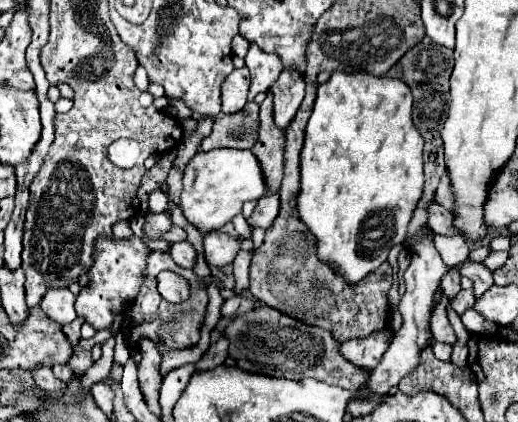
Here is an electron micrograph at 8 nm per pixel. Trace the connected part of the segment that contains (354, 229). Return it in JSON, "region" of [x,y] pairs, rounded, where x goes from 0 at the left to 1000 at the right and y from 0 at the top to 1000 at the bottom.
{"region":[[[649,168],[649,173],[641,173],[637,192],[614,201],[614,230],[606,239],[606,258],[602,258],[602,273],[598,273],[598,287],[591,301],[591,329],[587,329],[587,348],[583,348],[583,367],[579,367],[579,410],[583,410],[583,424],[579,424],[575,505],[614,566],[614,604],[622,618],[641,628],[653,647],[660,647],[672,671],[683,675],[687,666],[703,661],[714,642],[730,637],[745,618],[749,595],[761,581],[780,571],[780,562],[788,552],[788,528],[792,528],[799,495],[815,467],[815,453],[819,453],[819,329],[803,310],[799,287],[795,287],[795,216],[792,216],[792,206],[776,187],[722,182],[707,168],[683,168],[683,173]]]}

